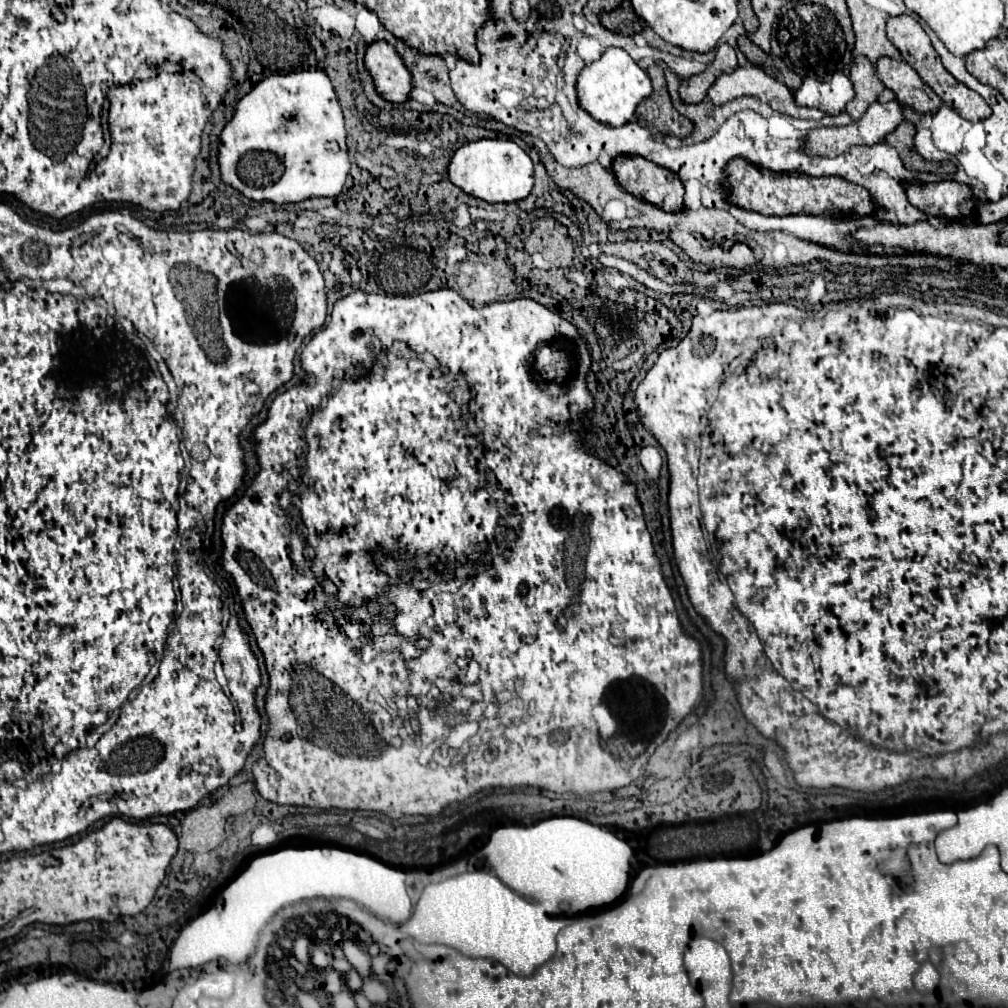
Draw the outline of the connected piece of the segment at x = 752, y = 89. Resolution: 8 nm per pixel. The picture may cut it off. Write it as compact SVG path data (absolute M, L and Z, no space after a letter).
M754 64L738 66L734 72L722 74L722 76L714 82L714 86L708 90L708 98L710 98L716 106L722 106L722 104L726 104L726 102L730 102L730 100L734 100L734 98L740 98L740 96L758 96L758 98L762 98L762 102L770 104L776 112L790 114L790 116L794 116L794 118L814 118L814 120L824 118L824 112L818 110L818 108L798 106L798 104L794 102L794 96L792 96L792 92L788 90L786 84L782 84L782 82L778 82L776 78L768 76L762 68L758 68L758 66L754 66Z

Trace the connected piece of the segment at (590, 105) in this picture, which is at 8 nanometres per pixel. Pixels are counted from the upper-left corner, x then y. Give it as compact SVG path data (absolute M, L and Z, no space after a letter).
M608 48L596 62L584 66L578 76L578 100L580 106L610 126L622 126L634 118L636 106L652 94L652 82L646 70L642 70L626 50Z

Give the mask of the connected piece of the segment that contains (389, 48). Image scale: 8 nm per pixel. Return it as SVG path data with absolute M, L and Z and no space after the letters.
M372 42L366 52L366 68L382 98L398 104L410 98L412 74L392 44Z

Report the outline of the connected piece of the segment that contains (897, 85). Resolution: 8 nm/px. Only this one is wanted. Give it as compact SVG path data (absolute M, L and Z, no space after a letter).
M884 56L878 58L874 68L884 86L890 88L896 94L896 100L904 106L910 106L920 114L936 112L942 106L938 94L918 76L918 72L908 62Z

